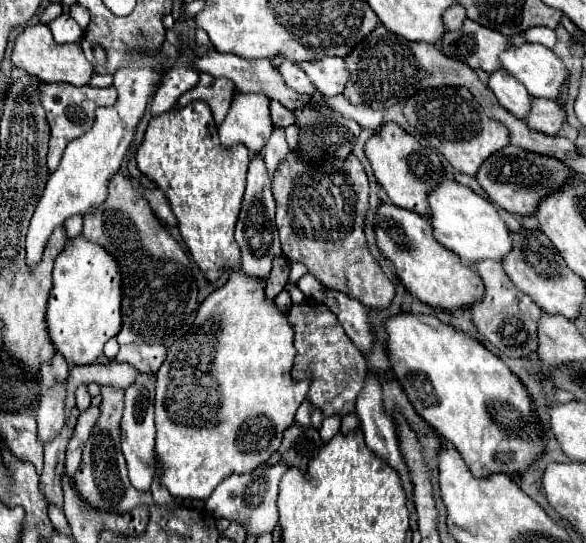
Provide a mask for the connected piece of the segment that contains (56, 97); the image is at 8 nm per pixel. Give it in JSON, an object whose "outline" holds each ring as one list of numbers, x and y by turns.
{"outline":[[40,83,38,85,40,91,40,103,46,111,46,119,50,125,50,151,48,151,48,169,54,171,62,159,62,153,68,145,68,141,82,137,90,127,92,121,96,117,96,109,98,107,108,107,114,105,116,95,114,95,114,87,106,87,106,89,98,89,98,87,72,87,68,83]]}

